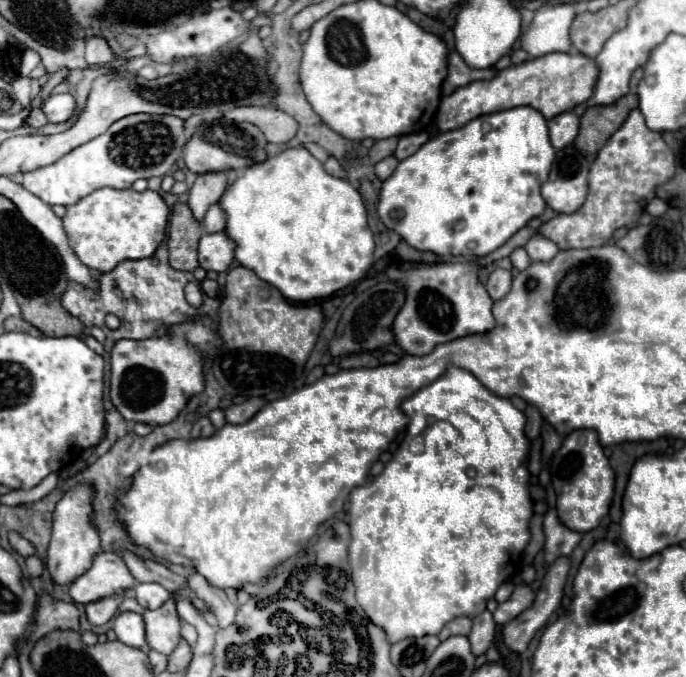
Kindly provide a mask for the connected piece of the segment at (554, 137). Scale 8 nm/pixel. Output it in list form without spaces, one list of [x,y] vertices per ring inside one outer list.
[[[572,111],[556,115],[554,119],[548,121],[550,143],[552,143],[556,149],[564,149],[566,145],[570,145],[570,143],[576,139],[578,127],[580,127],[580,119],[578,119],[578,115],[574,115]]]

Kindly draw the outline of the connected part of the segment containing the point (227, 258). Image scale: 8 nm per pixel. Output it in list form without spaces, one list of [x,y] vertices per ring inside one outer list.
[[[210,233],[200,239],[200,267],[206,271],[226,271],[234,261],[234,243],[226,233]]]

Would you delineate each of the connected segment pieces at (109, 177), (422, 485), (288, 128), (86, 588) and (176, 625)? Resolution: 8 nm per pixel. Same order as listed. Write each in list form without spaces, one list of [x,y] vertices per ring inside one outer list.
[[[148,113],[128,115],[124,119],[118,119],[104,135],[98,135],[96,139],[72,149],[56,163],[24,173],[22,185],[44,203],[66,207],[102,187],[126,189],[136,179],[166,175],[176,159],[182,155],[182,147],[186,145],[186,141],[188,137],[184,129],[184,119],[176,119],[174,115]]]
[[[450,367],[446,371],[446,375],[442,375],[434,383],[422,387],[412,397],[404,399],[404,403],[400,403],[400,409],[410,419],[400,447],[396,449],[392,459],[386,463],[384,471],[370,485],[356,487],[348,497],[348,501],[350,501],[348,517],[350,517],[350,535],[352,535],[350,565],[352,565],[352,579],[356,585],[356,599],[358,599],[360,607],[366,611],[366,615],[370,617],[370,621],[386,631],[390,643],[396,643],[396,641],[408,639],[408,637],[438,635],[440,629],[448,621],[452,621],[460,615],[470,617],[470,619],[480,615],[480,611],[486,609],[488,599],[494,597],[498,585],[504,581],[506,561],[508,561],[508,569],[514,569],[518,553],[522,553],[524,547],[528,545],[528,541],[530,541],[530,527],[528,525],[534,515],[530,489],[528,489],[530,439],[524,433],[526,415],[522,411],[518,411],[510,403],[510,399],[498,397],[492,391],[488,391],[470,371],[460,369],[460,367]]]
[[[234,107],[232,111],[226,111],[224,117],[256,125],[270,143],[286,143],[298,131],[296,119],[274,107]]]
[[[100,551],[94,557],[92,567],[70,583],[68,593],[74,599],[74,603],[88,605],[120,589],[130,589],[134,587],[134,583],[136,581],[126,569],[126,563],[116,553]]]
[[[168,601],[154,611],[144,611],[144,625],[148,635],[148,647],[160,651],[162,655],[170,655],[172,649],[182,639],[180,635],[180,619],[174,605]]]

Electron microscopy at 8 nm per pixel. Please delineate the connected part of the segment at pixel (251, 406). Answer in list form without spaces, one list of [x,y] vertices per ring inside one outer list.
[[[252,397],[244,403],[238,403],[238,405],[230,405],[224,409],[224,415],[226,415],[226,421],[232,423],[232,425],[240,425],[240,423],[246,423],[248,419],[252,419],[252,415],[256,415],[262,407],[264,407],[264,399],[258,399],[258,397]]]

